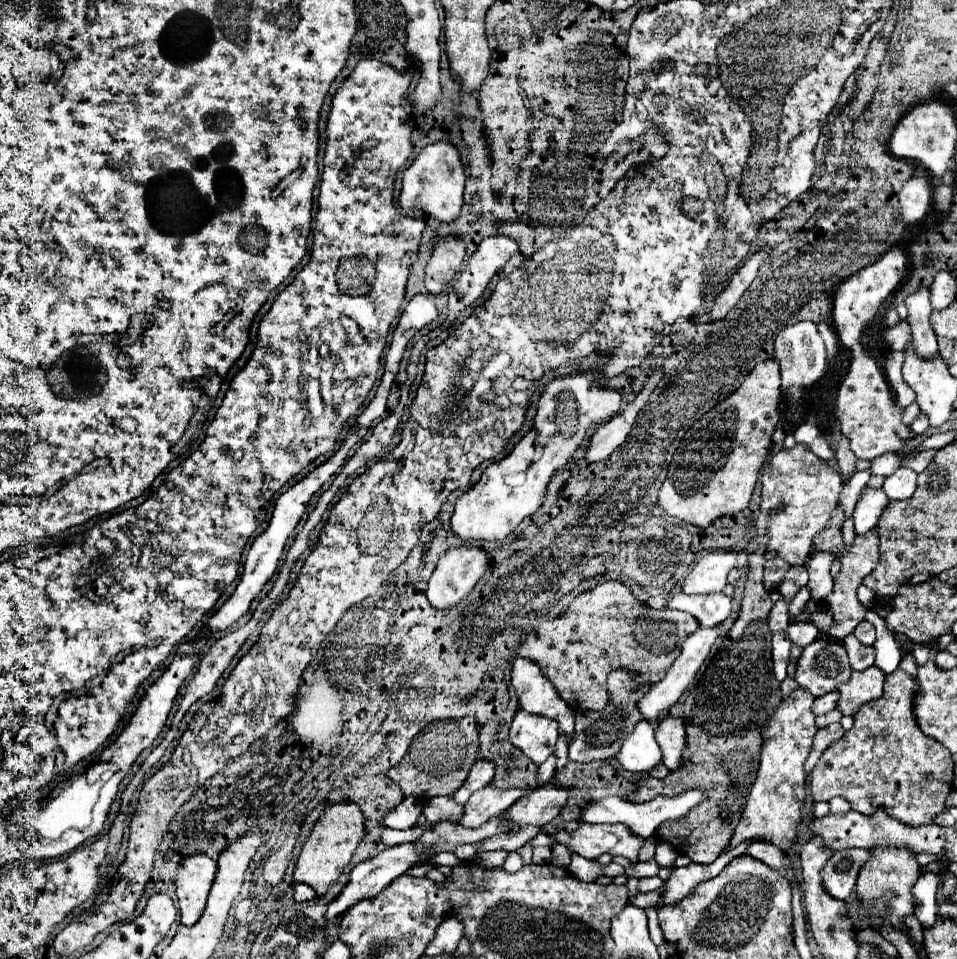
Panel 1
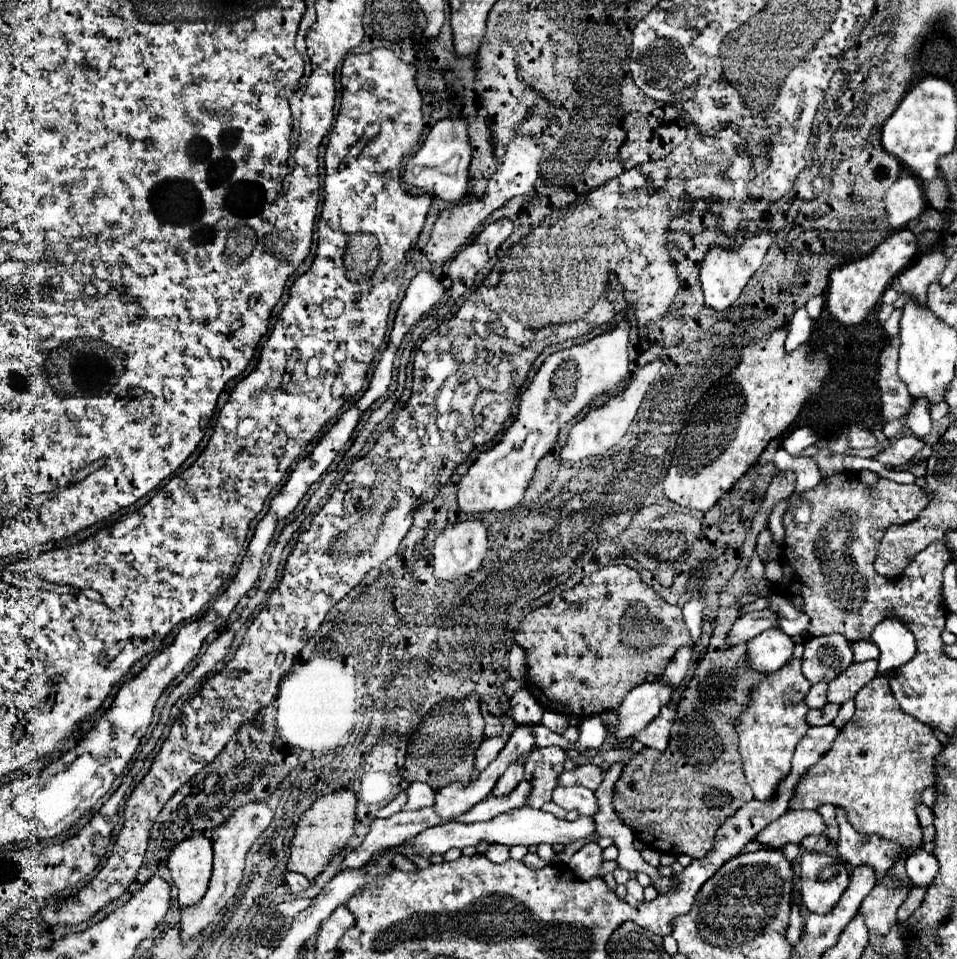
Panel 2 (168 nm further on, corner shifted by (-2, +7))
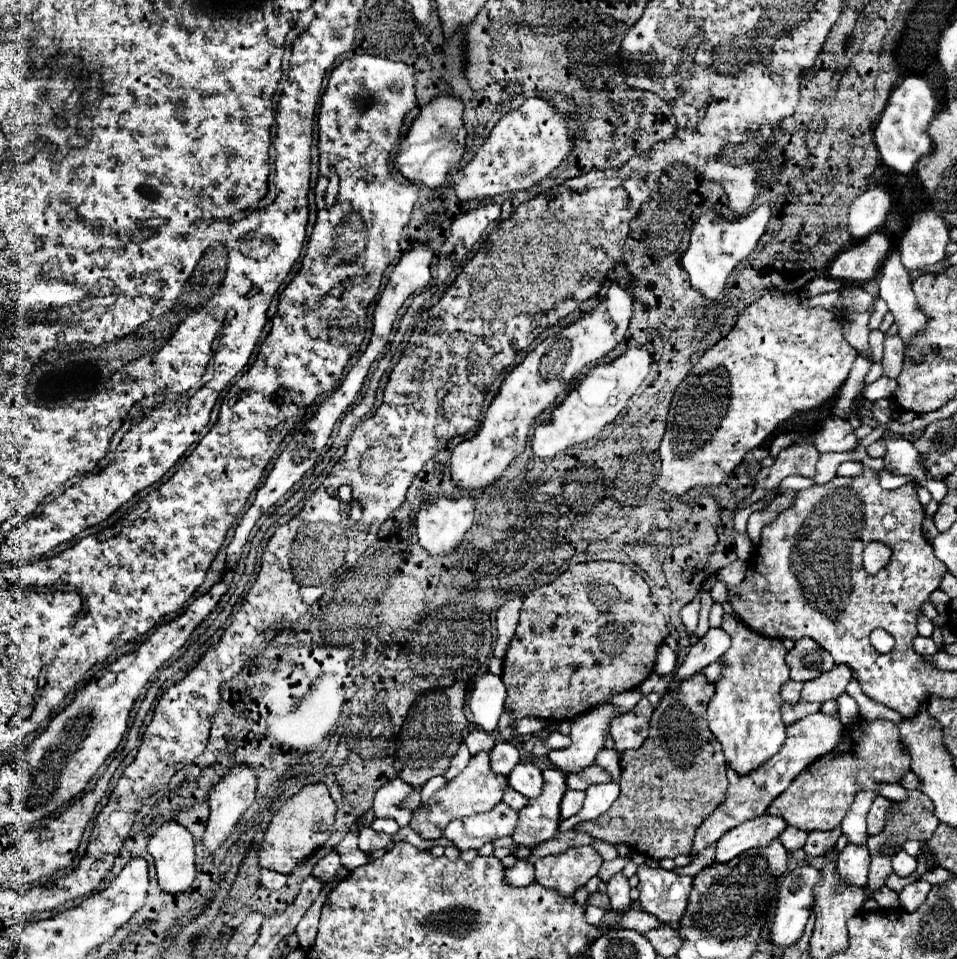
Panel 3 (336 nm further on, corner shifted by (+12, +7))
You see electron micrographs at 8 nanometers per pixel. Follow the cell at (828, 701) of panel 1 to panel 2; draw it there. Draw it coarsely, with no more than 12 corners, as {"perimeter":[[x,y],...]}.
{"perimeter":[[814,684],[806,696],[808,708],[826,704],[828,686]]}

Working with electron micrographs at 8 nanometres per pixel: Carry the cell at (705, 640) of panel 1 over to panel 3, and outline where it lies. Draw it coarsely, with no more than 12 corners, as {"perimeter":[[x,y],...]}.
{"perimeter":[[602,704],[572,720],[572,744],[552,750],[564,774],[594,764],[618,706]]}

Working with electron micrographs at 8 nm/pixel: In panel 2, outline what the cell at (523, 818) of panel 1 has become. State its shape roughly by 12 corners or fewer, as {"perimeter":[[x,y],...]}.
{"perimeter":[[598,766],[562,772],[558,784],[582,784],[596,790],[604,772]]}

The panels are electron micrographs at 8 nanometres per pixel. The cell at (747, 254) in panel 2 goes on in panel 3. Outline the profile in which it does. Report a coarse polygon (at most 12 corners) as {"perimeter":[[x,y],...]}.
{"perimeter":[[764,204],[740,220],[708,210],[692,226],[682,266],[716,300],[756,250]]}

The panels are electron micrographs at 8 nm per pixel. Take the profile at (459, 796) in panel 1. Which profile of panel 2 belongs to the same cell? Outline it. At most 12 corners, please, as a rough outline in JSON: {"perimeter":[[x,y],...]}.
{"perimeter":[[502,736],[484,738],[476,752],[476,766],[484,770],[504,748]]}

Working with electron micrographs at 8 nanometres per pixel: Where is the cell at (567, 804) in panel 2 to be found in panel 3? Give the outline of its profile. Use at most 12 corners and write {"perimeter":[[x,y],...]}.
{"perimeter":[[518,764],[510,786],[526,798],[542,794],[544,778],[534,764]]}

